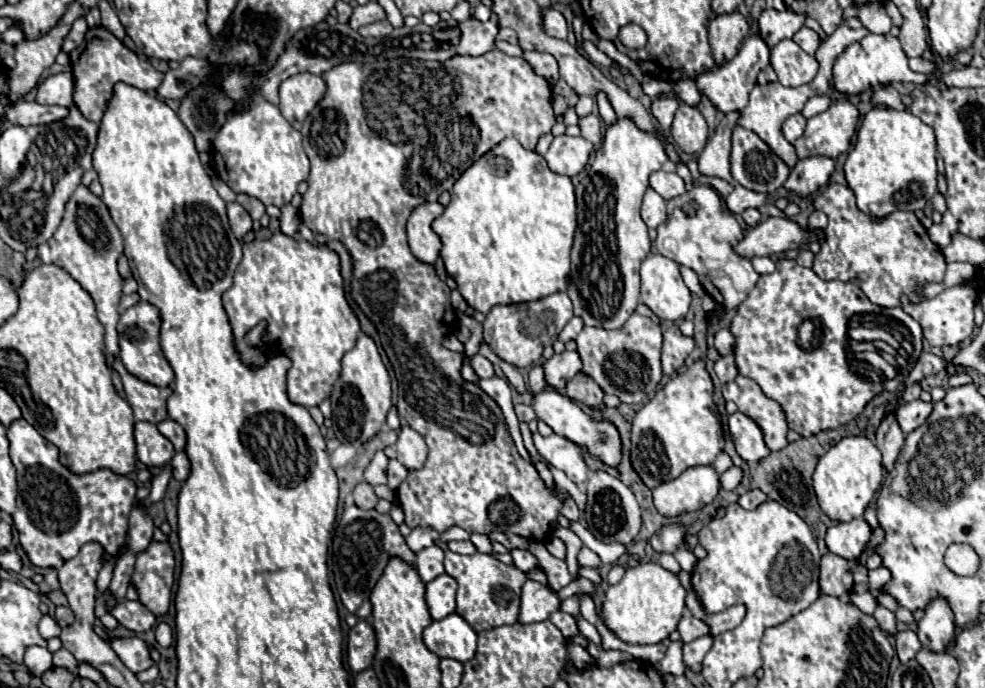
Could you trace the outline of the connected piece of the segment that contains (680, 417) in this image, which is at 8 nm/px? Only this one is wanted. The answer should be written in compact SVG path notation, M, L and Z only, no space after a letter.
M694 360L686 372L670 378L670 382L636 412L630 440L632 468L648 488L656 488L664 482L664 464L666 482L678 478L690 466L714 464L724 448L724 430L714 402L712 376L708 374L704 360Z

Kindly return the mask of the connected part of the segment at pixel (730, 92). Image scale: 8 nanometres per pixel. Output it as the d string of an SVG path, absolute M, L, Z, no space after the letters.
M752 34L742 42L740 52L726 66L722 66L720 70L712 70L704 76L698 76L696 84L698 84L700 90L704 90L704 94L712 100L712 104L720 112L728 114L728 112L734 112L734 110L742 110L748 104L748 94L754 88L754 80L756 80L758 72L764 70L770 64L770 52L772 50L764 42L764 38L760 34Z

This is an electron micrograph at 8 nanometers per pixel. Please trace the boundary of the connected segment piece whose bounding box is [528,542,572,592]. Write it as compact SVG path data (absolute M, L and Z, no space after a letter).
M532 542L528 550L538 558L538 566L540 566L540 570L546 574L546 578L548 578L548 588L550 588L550 590L558 592L560 588L564 588L564 586L572 580L566 562L554 558L554 556L544 548L542 542Z

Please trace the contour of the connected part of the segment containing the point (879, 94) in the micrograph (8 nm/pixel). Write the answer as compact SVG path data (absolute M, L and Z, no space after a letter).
M886 84L886 86L878 88L878 90L874 90L870 100L872 100L872 104L876 104L876 106L886 106L886 108L896 108L896 110L906 108L906 106L900 102L898 90L896 90L894 86L890 86L890 84Z

